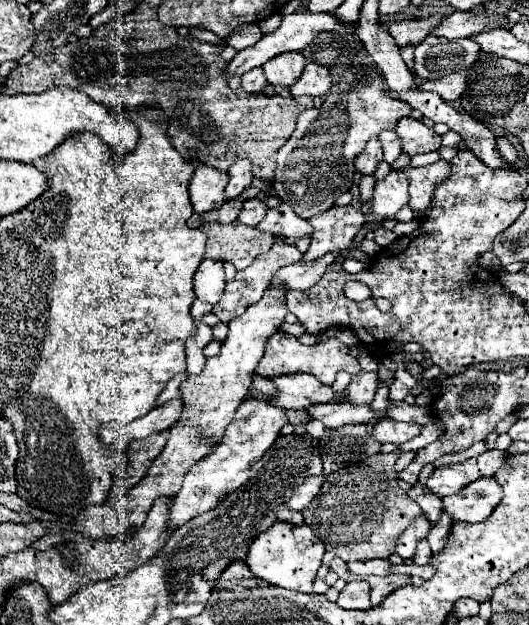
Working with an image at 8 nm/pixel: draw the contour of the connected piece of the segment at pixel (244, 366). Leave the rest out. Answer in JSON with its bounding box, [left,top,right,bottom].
[69,288,287,540]

